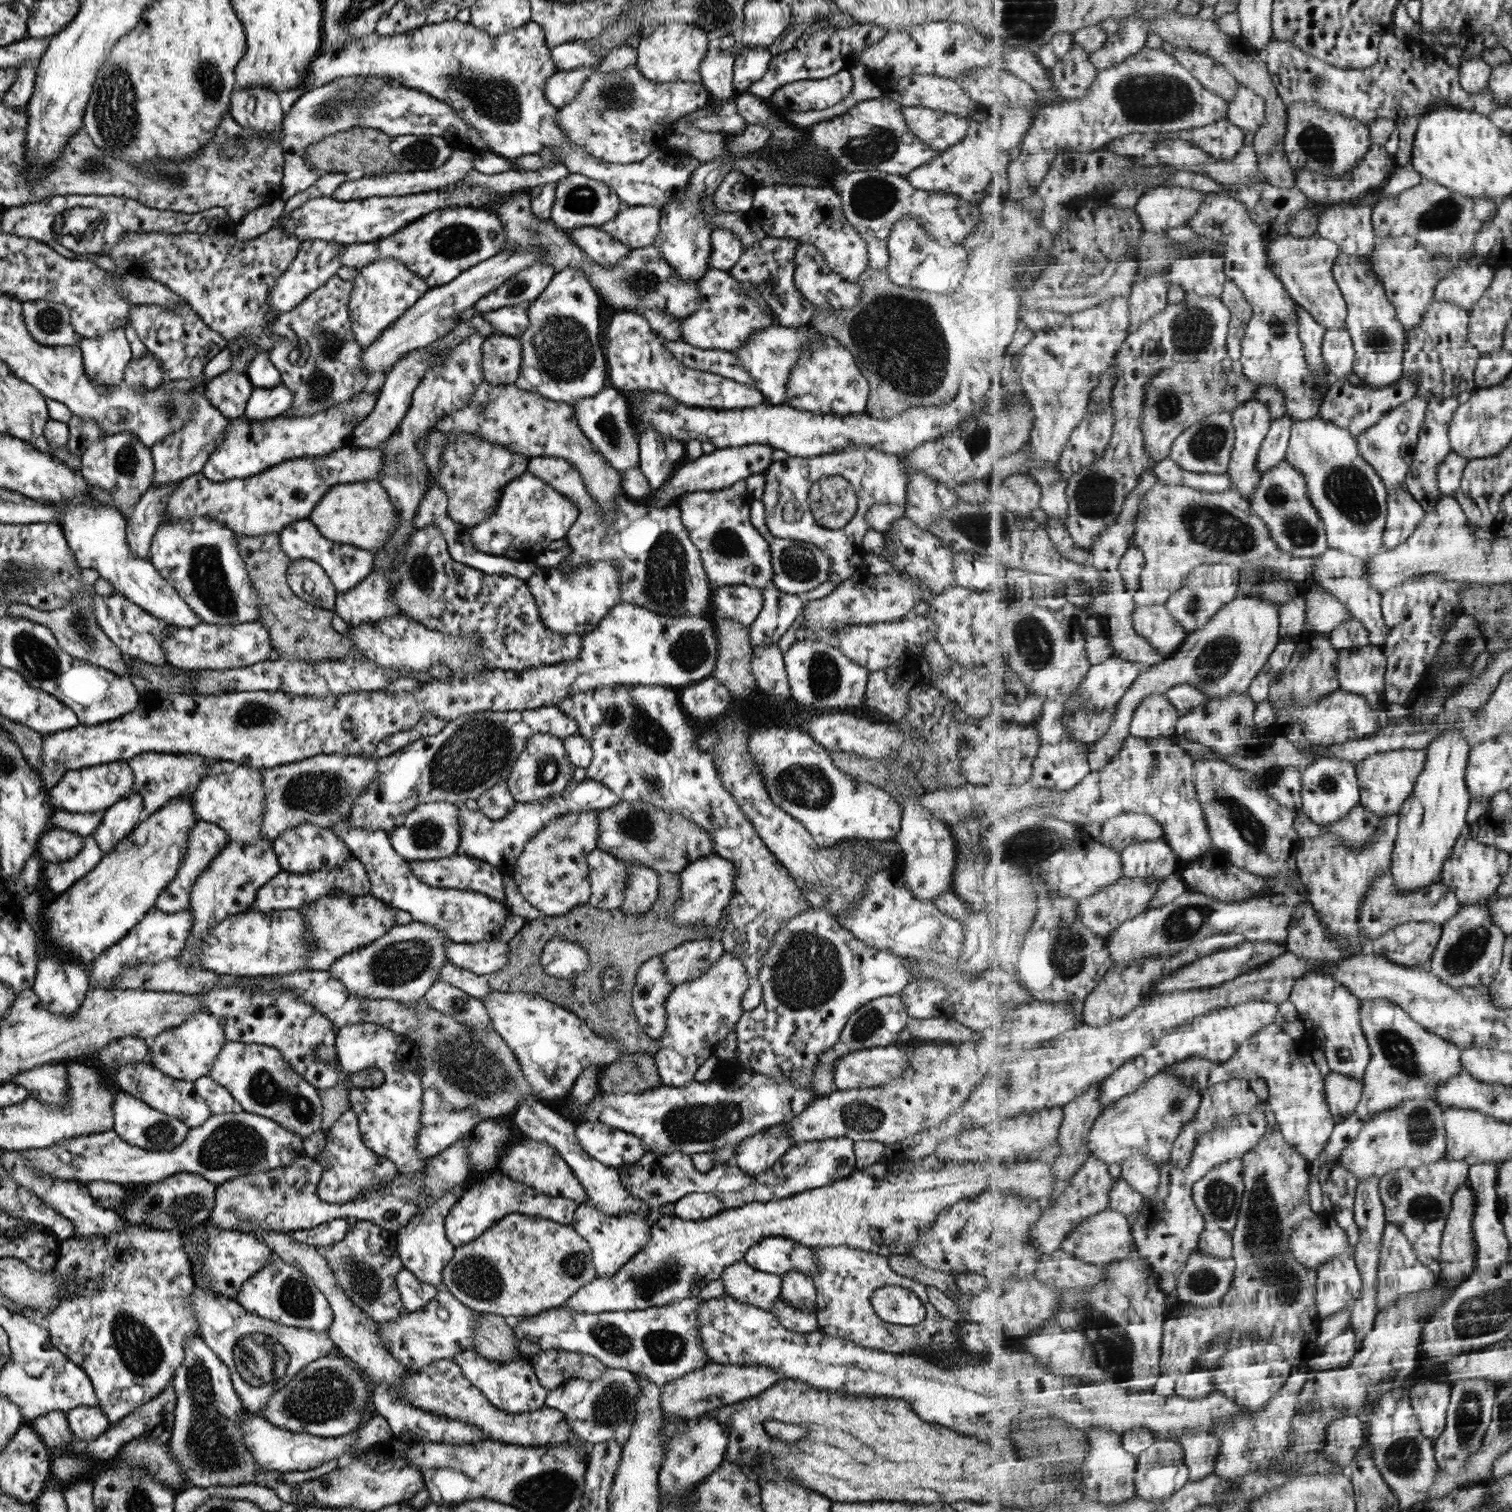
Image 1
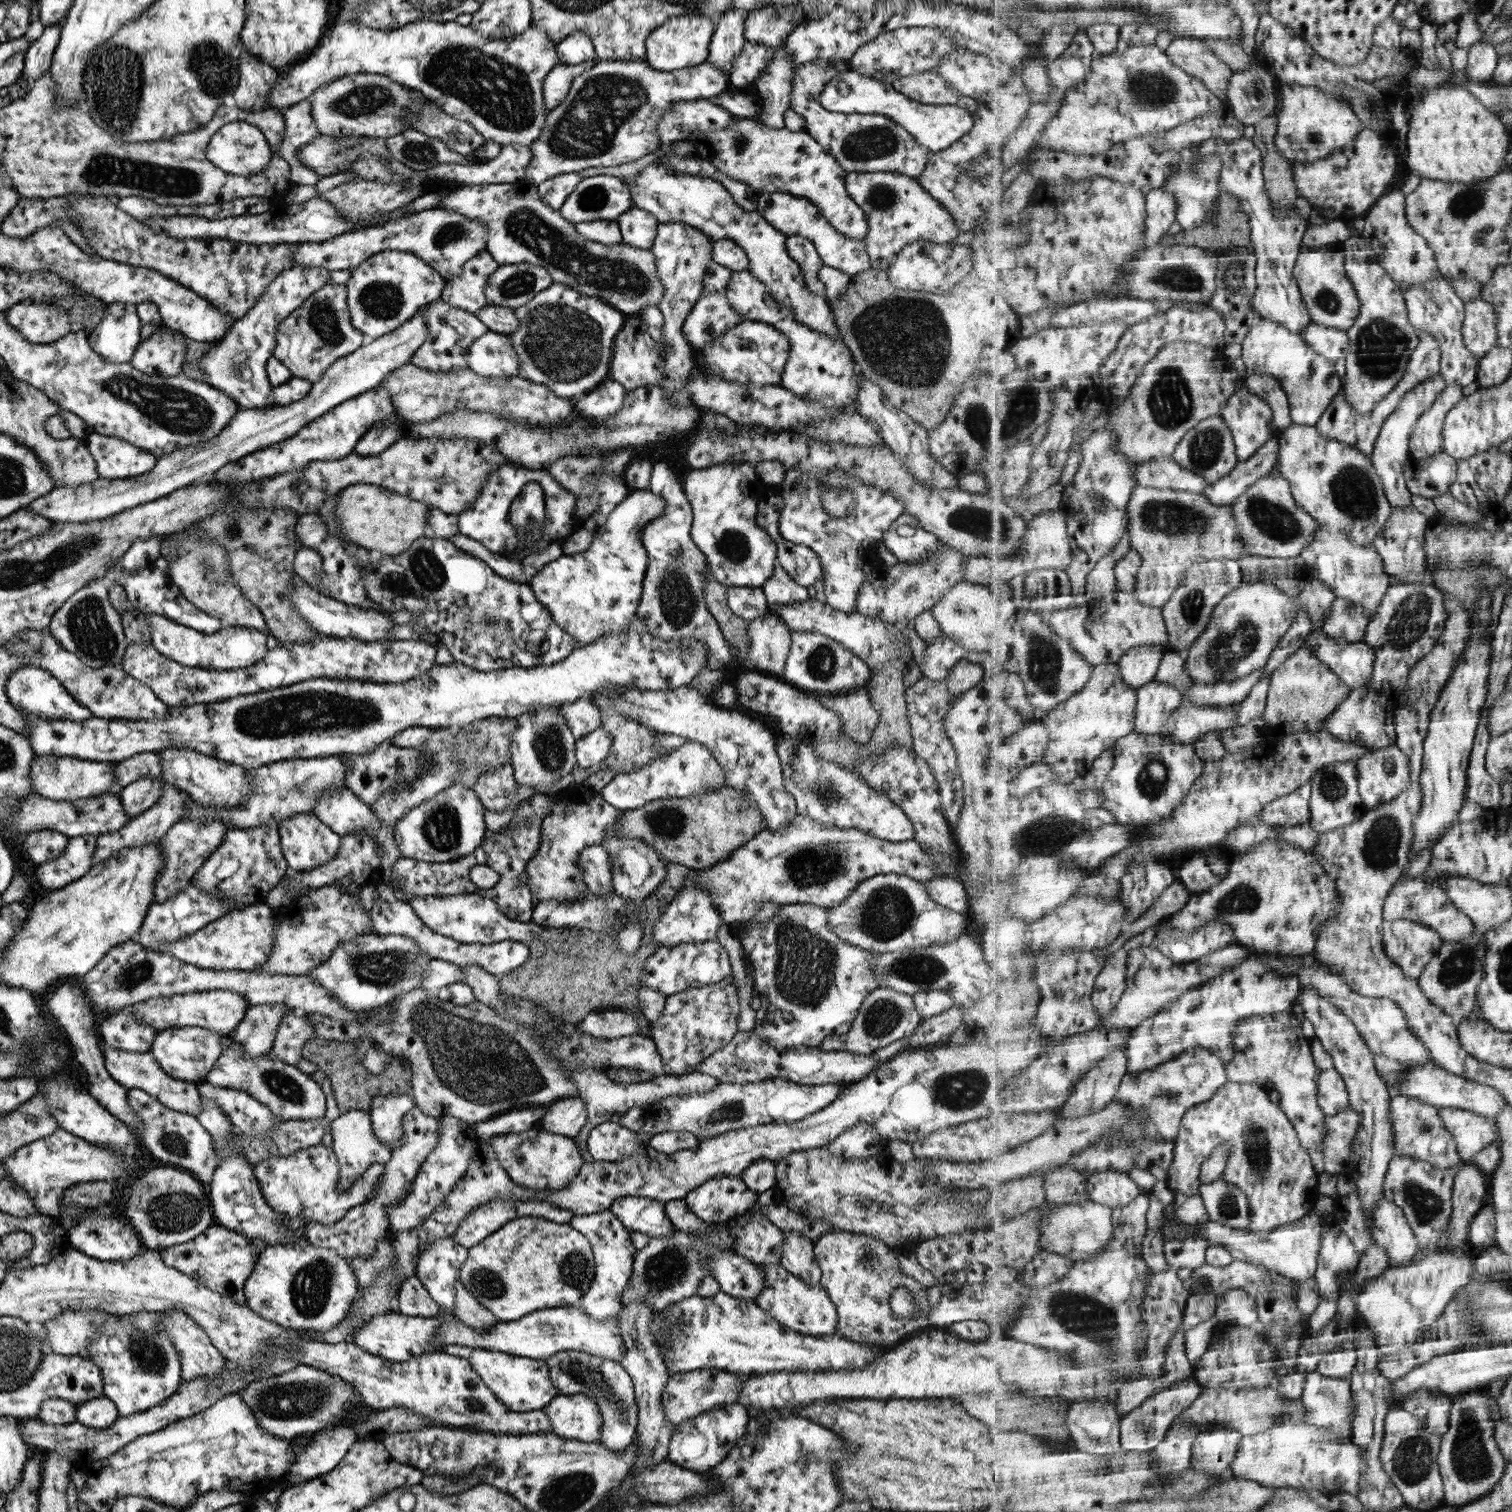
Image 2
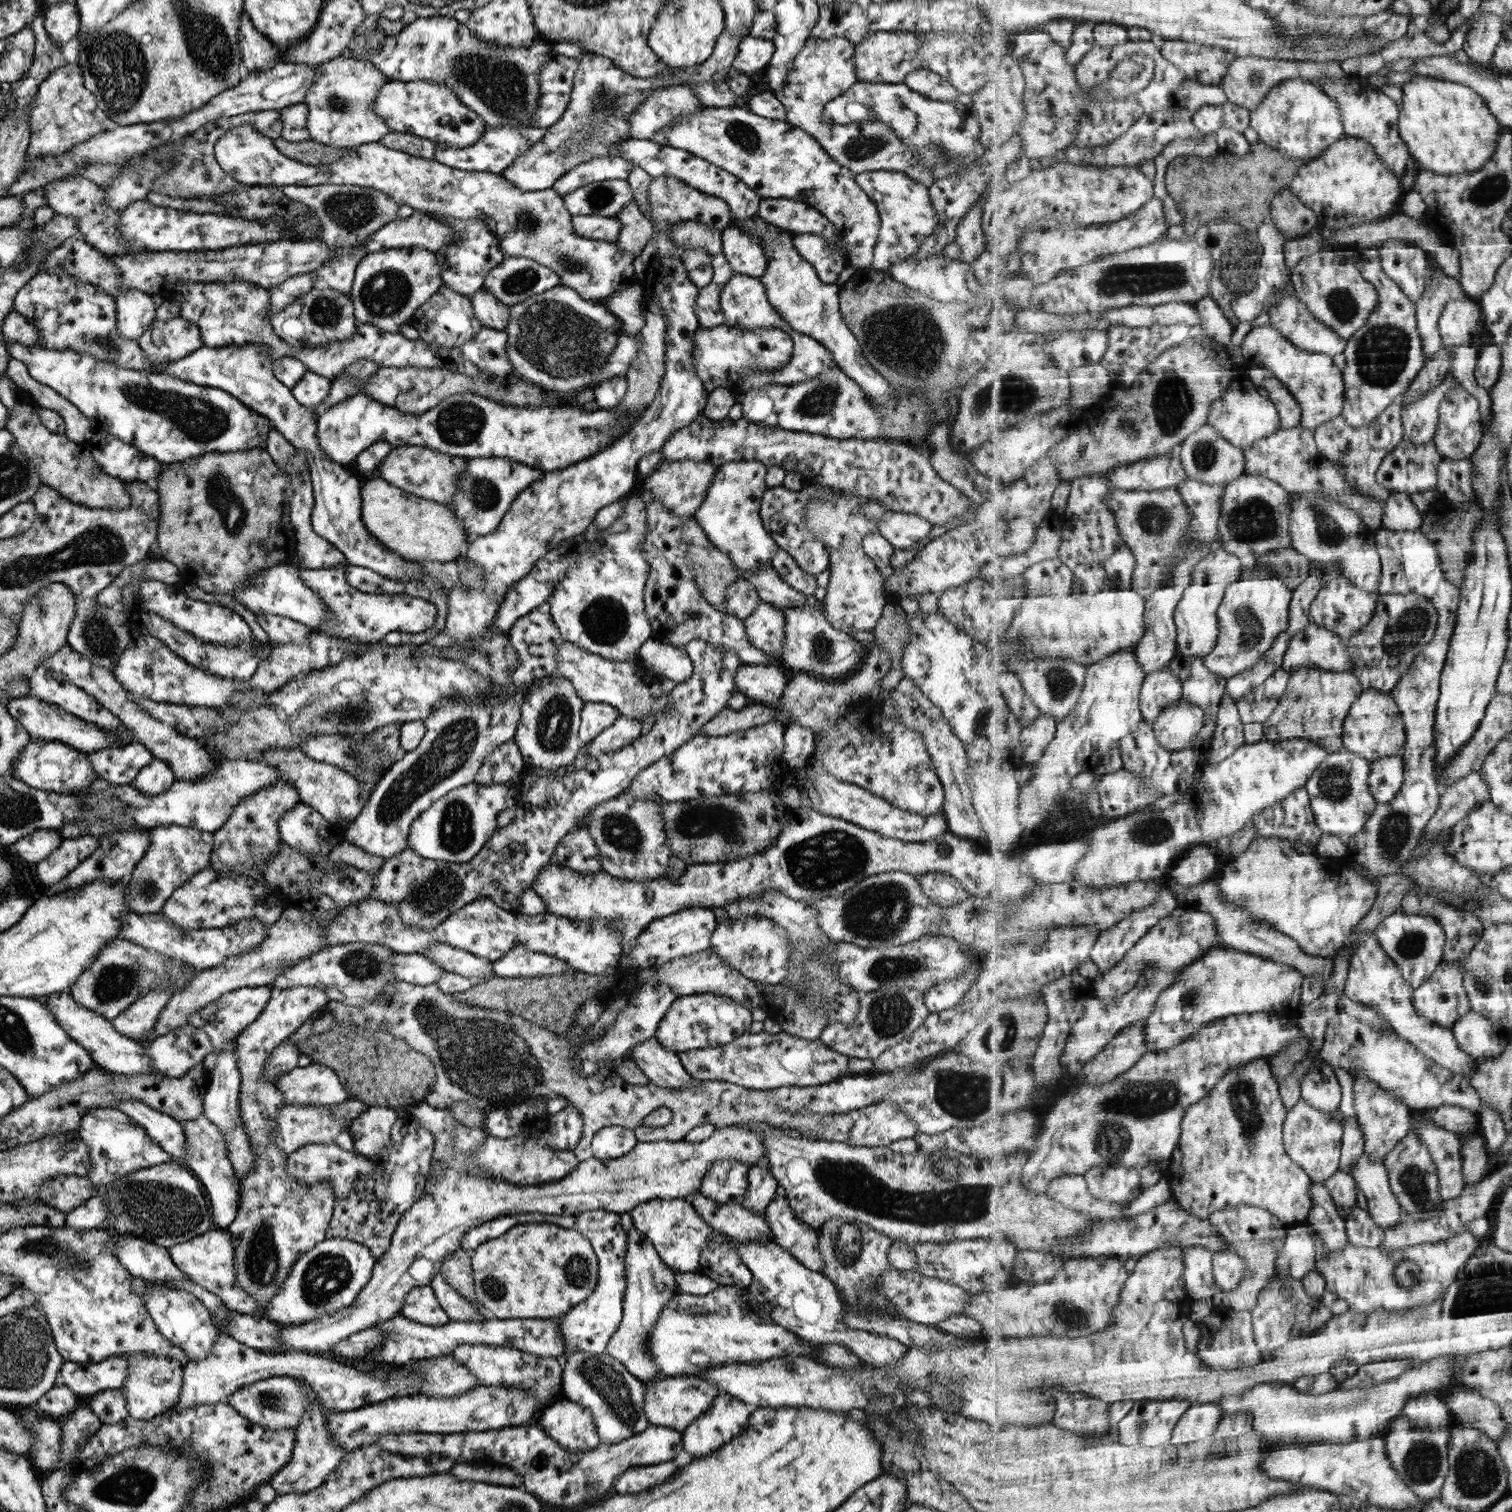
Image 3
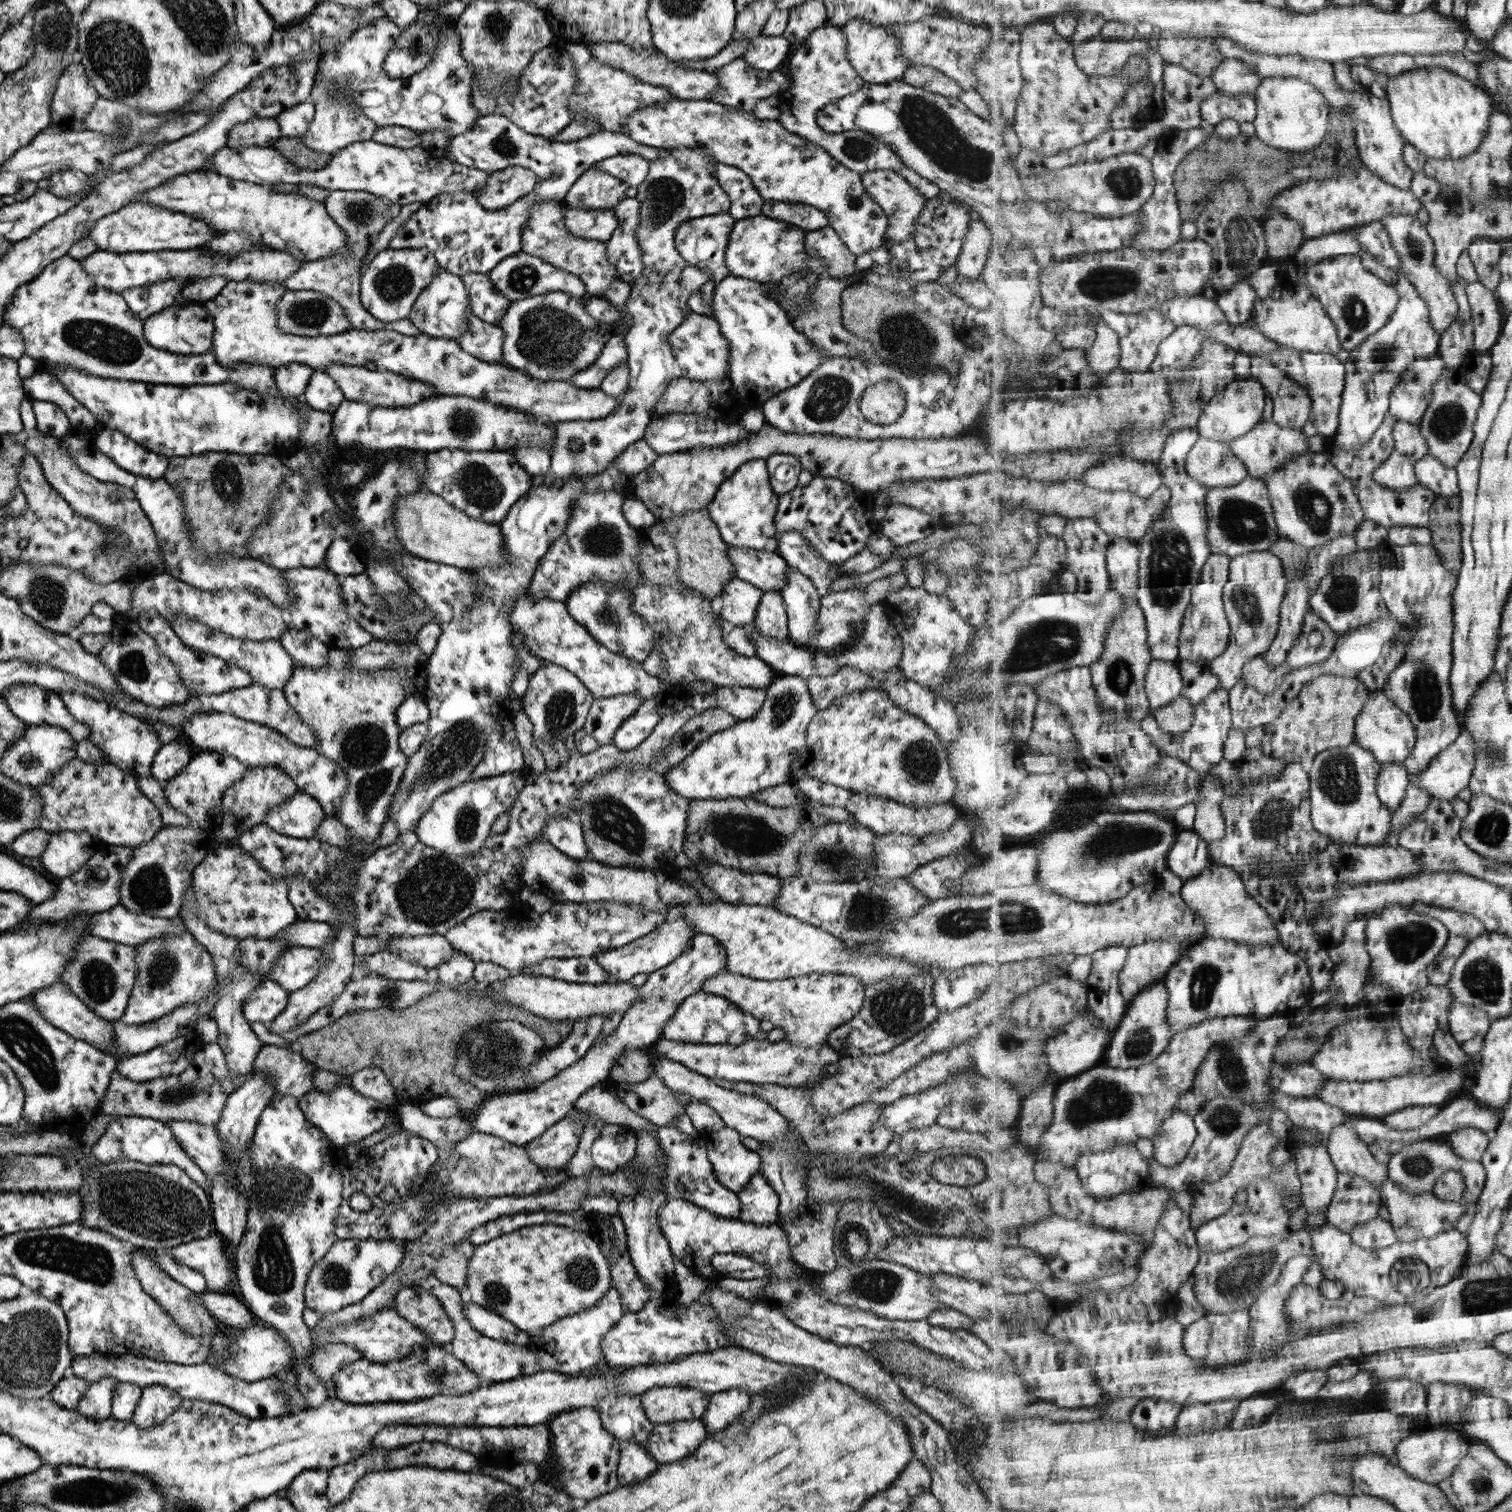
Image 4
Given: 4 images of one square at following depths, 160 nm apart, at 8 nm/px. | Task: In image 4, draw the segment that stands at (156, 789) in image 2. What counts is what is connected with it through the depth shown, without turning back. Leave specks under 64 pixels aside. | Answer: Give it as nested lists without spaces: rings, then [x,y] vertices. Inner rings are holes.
[[[185,738],[161,745],[152,758],[150,776],[163,784],[185,768],[193,753],[194,748]]]

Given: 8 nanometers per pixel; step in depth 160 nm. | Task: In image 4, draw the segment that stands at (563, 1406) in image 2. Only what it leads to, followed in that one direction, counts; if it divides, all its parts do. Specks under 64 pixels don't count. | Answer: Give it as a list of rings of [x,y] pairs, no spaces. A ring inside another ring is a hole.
[[[581,1407],[560,1412],[547,1422],[547,1426],[553,1452],[551,1472],[572,1501],[584,1503],[617,1486],[616,1466],[621,1446],[601,1427],[595,1409]]]

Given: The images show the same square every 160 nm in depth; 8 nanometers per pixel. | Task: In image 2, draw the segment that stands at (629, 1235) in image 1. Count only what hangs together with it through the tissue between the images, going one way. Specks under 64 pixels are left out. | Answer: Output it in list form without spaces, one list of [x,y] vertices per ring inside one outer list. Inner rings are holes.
[[[607,1209],[593,1214],[572,1215],[568,1224],[585,1236],[594,1258],[594,1275],[591,1285],[582,1297],[579,1310],[599,1322],[618,1316],[621,1310],[621,1294],[629,1282],[635,1248],[629,1239],[629,1229]]]

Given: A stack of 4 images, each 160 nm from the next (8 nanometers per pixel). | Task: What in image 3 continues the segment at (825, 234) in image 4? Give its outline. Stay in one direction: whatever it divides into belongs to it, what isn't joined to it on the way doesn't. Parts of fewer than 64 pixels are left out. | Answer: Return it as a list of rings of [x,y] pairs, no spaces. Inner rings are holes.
[[[793,235],[792,245],[825,284],[833,284],[839,276],[838,272],[849,265],[847,257],[832,250],[822,236]]]

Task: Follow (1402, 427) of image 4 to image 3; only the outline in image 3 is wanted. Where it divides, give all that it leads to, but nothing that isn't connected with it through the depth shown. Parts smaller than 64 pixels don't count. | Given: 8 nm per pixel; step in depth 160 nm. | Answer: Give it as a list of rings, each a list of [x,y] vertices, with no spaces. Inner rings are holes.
[[[1404,437],[1395,450],[1383,460],[1380,471],[1381,484],[1389,490],[1396,490],[1408,495],[1437,489],[1437,479],[1439,479],[1437,471],[1439,471],[1442,460],[1443,456],[1433,441],[1428,444],[1415,444],[1410,438]]]

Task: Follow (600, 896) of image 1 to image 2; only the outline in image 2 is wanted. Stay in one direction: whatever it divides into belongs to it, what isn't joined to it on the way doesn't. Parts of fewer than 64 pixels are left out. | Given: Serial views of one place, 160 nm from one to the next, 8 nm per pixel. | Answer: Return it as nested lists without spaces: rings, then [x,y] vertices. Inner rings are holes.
[[[589,845],[581,849],[577,858],[577,868],[581,872],[586,889],[595,896],[610,894],[611,868],[607,852],[600,845]]]

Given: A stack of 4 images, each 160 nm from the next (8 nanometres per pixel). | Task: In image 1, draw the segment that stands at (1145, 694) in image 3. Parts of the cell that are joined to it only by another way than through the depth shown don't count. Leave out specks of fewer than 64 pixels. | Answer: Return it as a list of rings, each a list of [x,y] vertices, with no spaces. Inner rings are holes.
[[[1166,693],[1152,694],[1135,711],[1130,733],[1139,738],[1174,736],[1179,716],[1177,707]]]

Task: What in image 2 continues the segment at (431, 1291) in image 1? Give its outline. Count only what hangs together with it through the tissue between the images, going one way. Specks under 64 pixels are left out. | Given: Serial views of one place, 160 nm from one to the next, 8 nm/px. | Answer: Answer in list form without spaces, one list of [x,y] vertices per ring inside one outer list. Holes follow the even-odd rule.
[[[413,1275],[401,1284],[397,1292],[398,1313],[405,1316],[421,1316],[421,1318],[435,1318],[440,1308],[429,1297],[429,1294]]]

